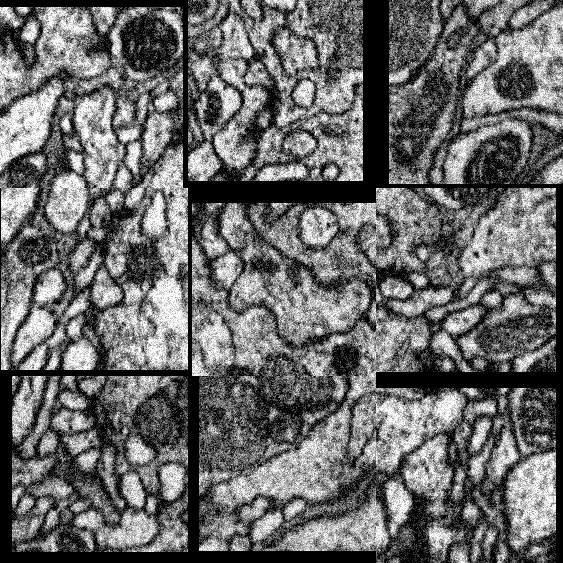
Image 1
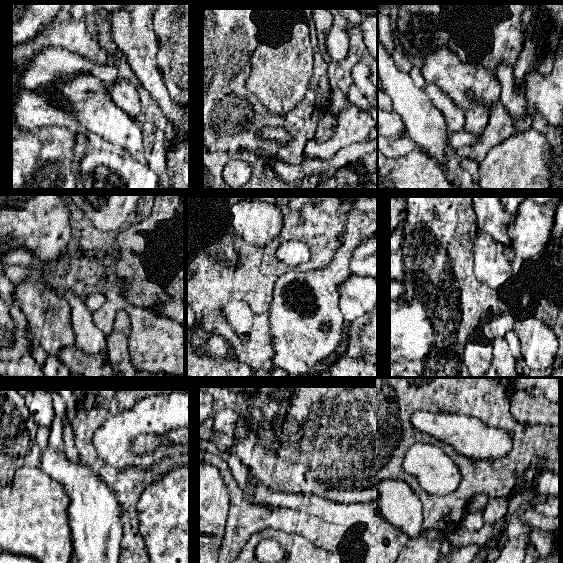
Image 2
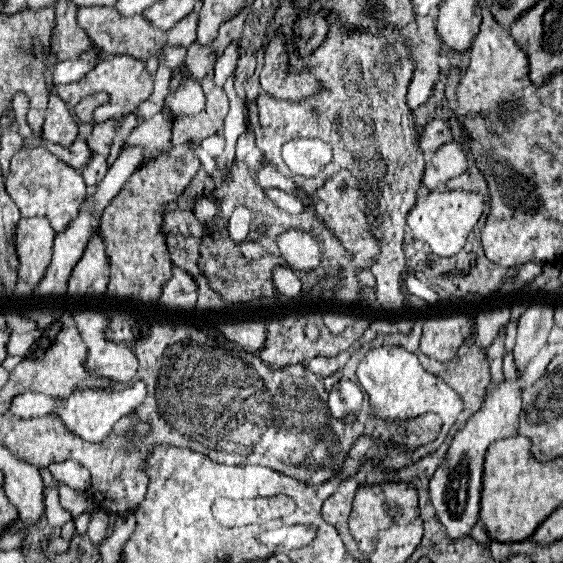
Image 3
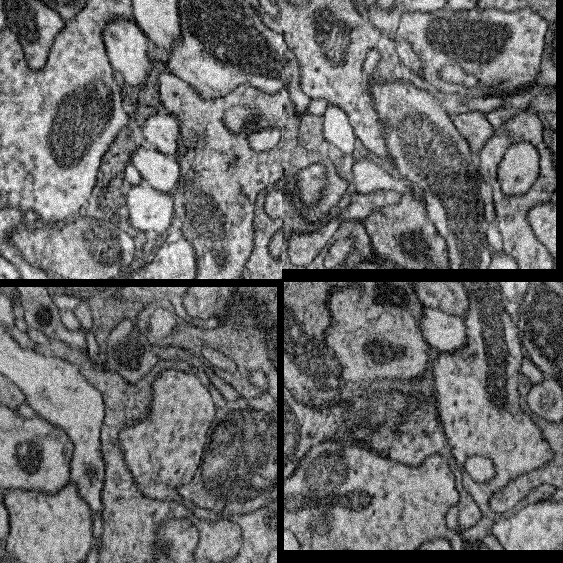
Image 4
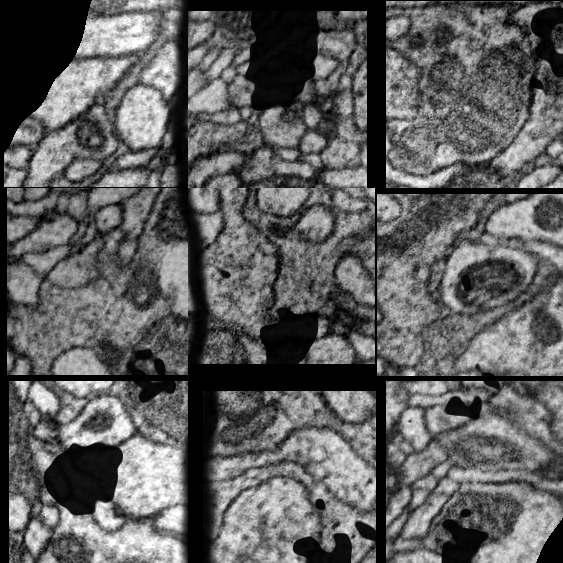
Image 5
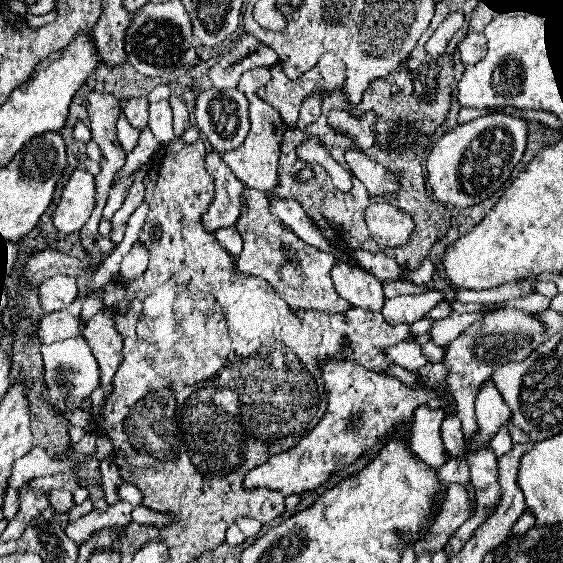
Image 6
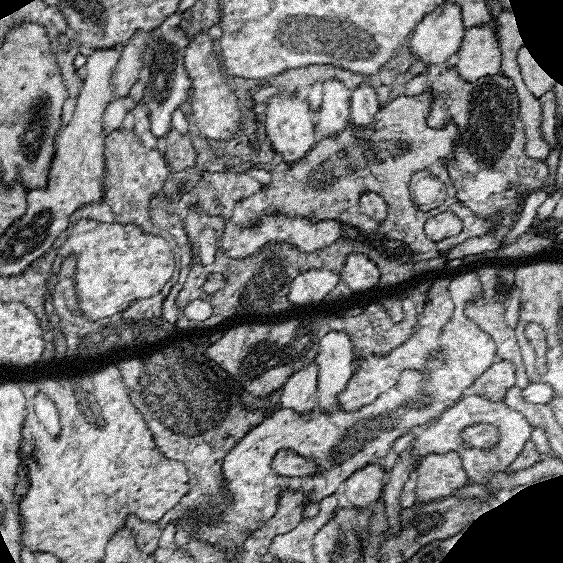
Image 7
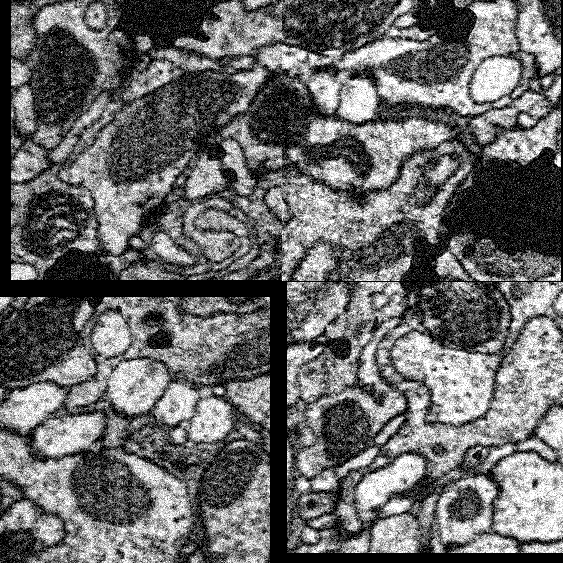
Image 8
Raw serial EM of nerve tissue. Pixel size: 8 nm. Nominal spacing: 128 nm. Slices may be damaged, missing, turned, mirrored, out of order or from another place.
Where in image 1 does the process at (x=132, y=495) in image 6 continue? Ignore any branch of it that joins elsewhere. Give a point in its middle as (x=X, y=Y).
(x=129, y=486)

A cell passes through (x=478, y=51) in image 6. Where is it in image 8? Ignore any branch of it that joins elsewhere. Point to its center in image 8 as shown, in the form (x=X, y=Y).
(x=135, y=385)

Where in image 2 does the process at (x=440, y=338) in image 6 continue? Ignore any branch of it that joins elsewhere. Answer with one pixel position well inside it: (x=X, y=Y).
(x=48, y=315)

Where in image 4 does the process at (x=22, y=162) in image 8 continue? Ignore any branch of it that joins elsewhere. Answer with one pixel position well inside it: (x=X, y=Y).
(x=387, y=22)

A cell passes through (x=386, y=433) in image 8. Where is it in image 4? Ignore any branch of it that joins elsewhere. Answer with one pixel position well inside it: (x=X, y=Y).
(x=93, y=347)

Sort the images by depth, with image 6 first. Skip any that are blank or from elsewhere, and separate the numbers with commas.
6, 1, 5, 2, 3, 7, 4, 8

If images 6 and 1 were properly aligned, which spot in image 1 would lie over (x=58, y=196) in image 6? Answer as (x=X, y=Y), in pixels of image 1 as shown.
(x=59, y=191)

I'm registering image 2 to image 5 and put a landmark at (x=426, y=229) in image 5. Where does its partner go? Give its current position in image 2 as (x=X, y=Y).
(x=181, y=162)

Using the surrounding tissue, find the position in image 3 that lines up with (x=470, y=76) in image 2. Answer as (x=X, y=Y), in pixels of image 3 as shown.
(x=94, y=92)

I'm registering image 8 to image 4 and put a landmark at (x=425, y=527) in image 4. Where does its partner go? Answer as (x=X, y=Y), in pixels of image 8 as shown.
(x=539, y=142)

